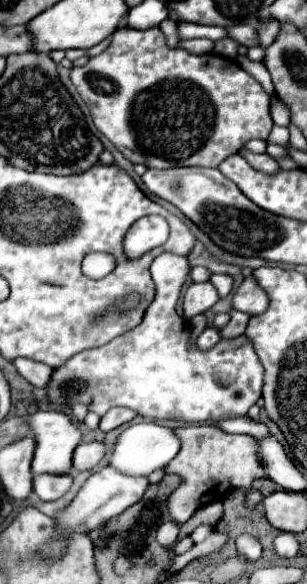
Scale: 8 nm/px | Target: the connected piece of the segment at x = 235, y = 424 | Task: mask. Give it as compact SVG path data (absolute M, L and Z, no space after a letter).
M239 417L239 419L227 419L227 421L219 421L217 423L219 427L223 427L227 433L245 433L245 435L251 435L255 437L257 441L259 439L265 439L269 437L269 427L261 421L255 421L251 417Z

